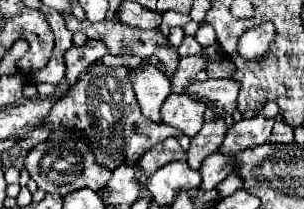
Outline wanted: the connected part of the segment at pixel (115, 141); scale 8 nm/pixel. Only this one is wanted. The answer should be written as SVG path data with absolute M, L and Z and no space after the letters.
M93 64L85 74L79 76L77 84L69 88L67 96L55 102L53 114L49 114L49 122L45 122L45 126L37 130L37 134L33 134L29 142L17 142L17 144L23 150L31 150L37 142L43 142L51 130L61 126L69 126L69 128L73 126L83 130L99 164L115 170L117 166L121 166L121 162L135 162L145 154L147 148L177 134L177 130L173 126L157 124L143 116L141 108L137 106L131 74L133 68L127 66L113 68L105 64Z

